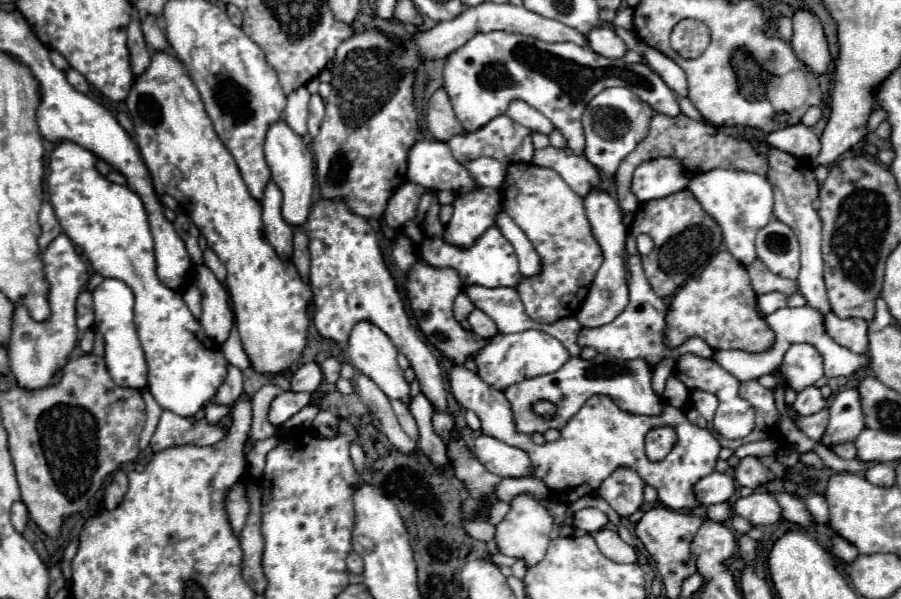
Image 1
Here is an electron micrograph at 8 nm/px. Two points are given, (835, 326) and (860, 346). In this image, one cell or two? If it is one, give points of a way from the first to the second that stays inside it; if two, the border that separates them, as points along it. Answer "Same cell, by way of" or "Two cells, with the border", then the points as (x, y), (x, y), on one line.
Same cell, by way of (850, 328)

